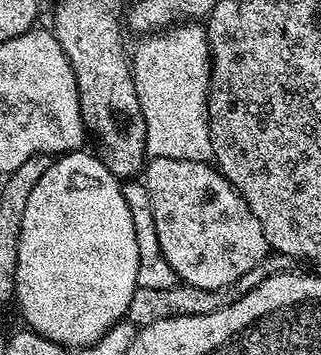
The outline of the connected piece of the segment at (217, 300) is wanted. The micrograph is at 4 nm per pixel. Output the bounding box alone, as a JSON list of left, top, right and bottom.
[129,253,288,328]

